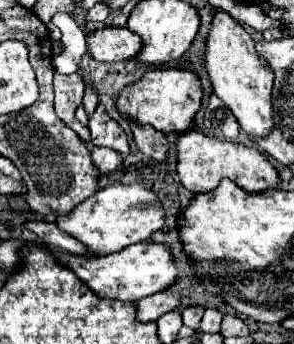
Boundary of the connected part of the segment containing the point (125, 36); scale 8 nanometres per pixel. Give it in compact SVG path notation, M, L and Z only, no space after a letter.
M104 27L96 31L86 31L88 51L96 61L116 63L136 57L140 51L140 37L126 27Z

